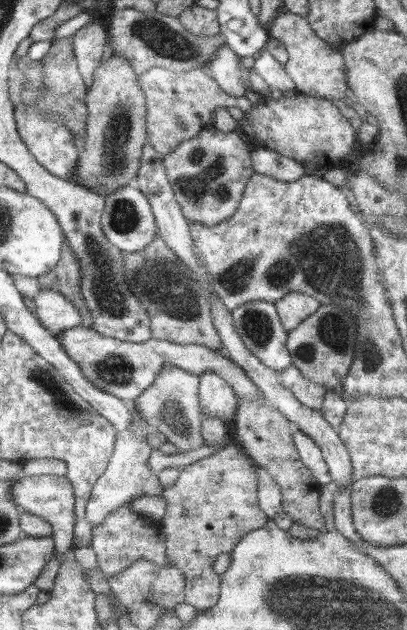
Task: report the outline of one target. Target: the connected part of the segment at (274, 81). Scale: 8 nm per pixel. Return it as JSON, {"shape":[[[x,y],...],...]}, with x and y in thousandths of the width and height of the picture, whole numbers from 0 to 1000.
{"shape":[[[644,79],[639,89],[629,90],[622,110],[668,143],[690,143],[705,149],[727,141],[717,116],[654,79]]]}

